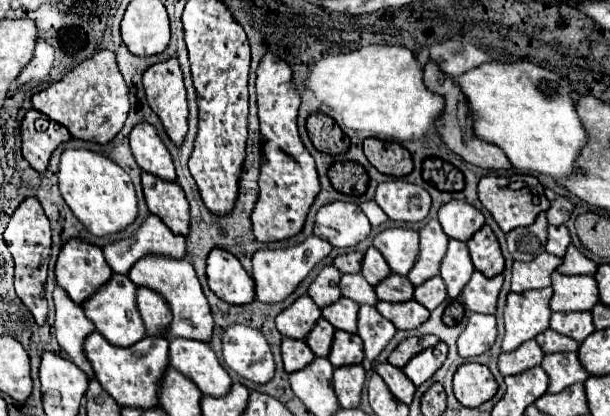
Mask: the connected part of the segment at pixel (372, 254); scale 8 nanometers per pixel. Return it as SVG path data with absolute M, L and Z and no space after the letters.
M368 247L364 259L362 259L362 275L370 281L370 285L380 283L390 273L390 267L386 259L378 253L378 249Z

